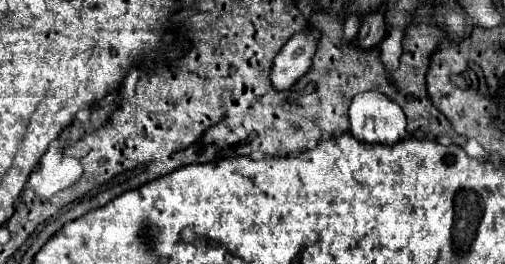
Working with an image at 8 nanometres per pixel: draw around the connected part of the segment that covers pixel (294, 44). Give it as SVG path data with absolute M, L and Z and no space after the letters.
M299 32L281 48L271 70L271 84L277 92L289 90L311 68L317 40L317 32Z

